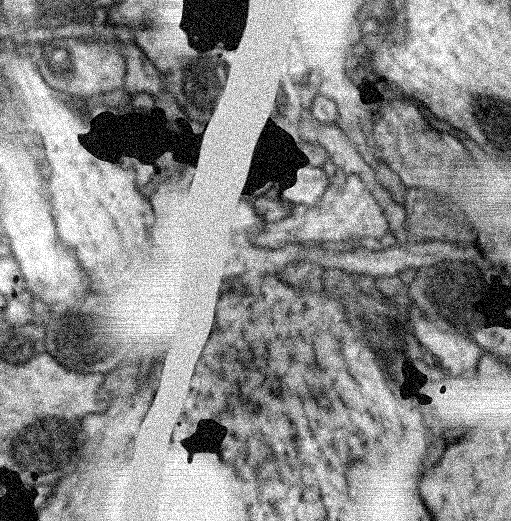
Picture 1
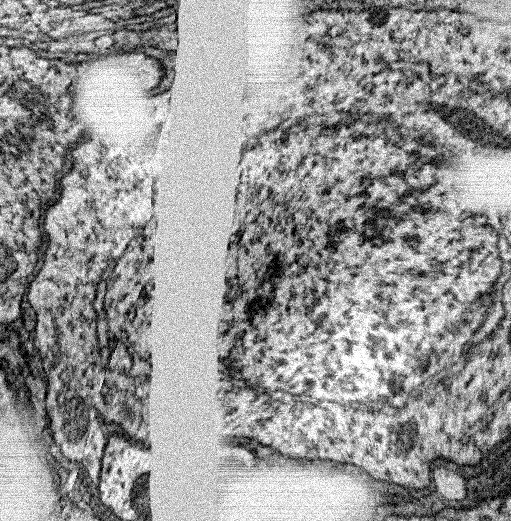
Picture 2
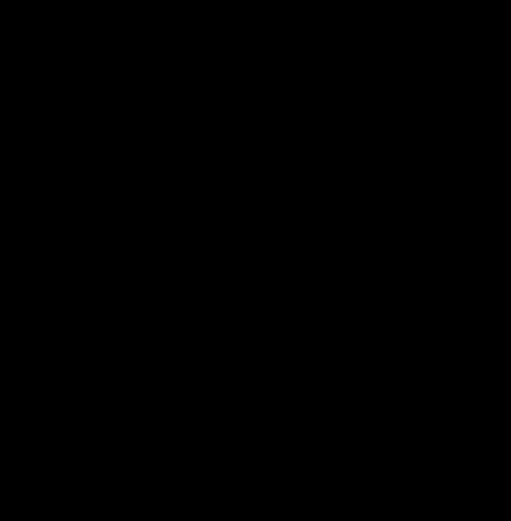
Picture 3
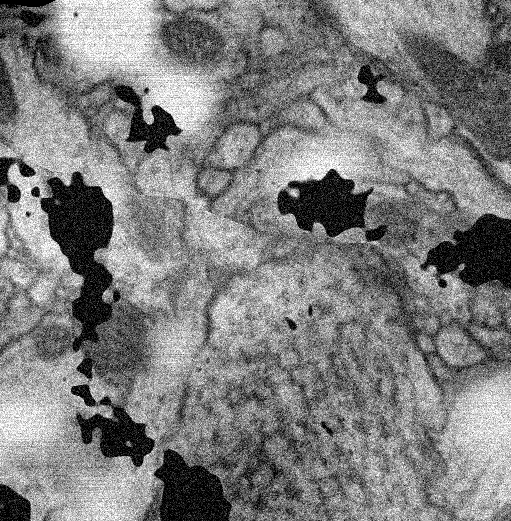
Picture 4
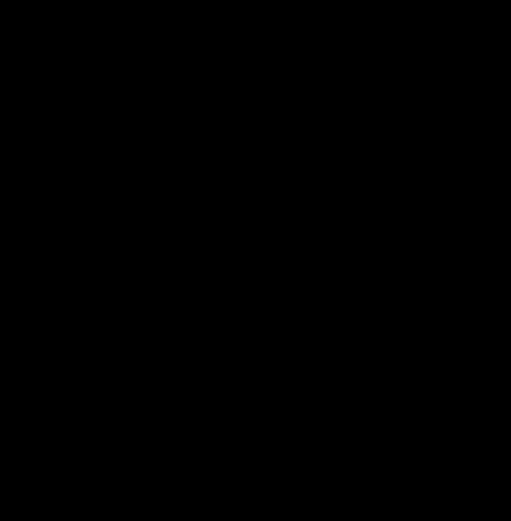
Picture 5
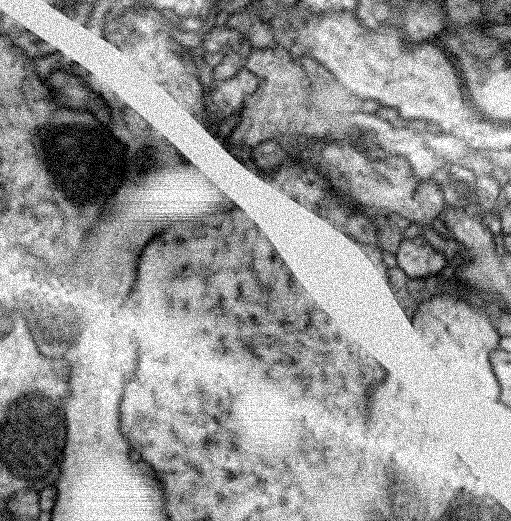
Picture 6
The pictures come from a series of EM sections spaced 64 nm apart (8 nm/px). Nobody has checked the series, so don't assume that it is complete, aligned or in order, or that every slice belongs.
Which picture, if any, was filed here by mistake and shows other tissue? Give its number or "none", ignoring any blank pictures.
2

